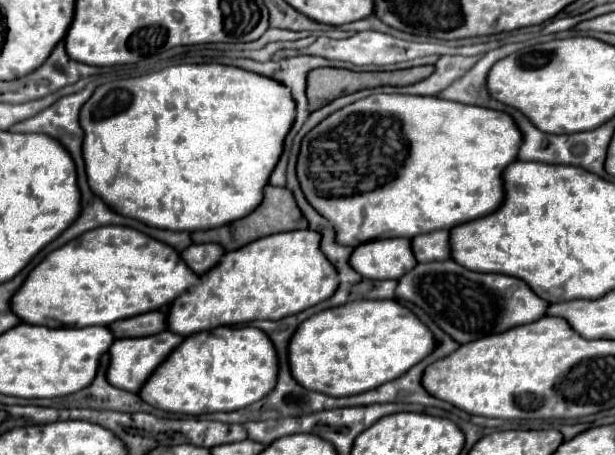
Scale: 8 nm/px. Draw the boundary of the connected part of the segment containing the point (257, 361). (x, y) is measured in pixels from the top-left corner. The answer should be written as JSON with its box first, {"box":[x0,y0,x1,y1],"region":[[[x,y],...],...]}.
{"box":[141,327,277,415],"region":[[[217,327],[189,335],[165,363],[153,373],[153,379],[141,389],[141,399],[149,405],[181,415],[205,415],[211,409],[239,411],[263,399],[277,383],[277,351],[265,331],[245,327]]]}

